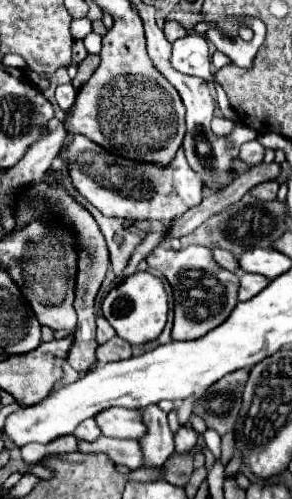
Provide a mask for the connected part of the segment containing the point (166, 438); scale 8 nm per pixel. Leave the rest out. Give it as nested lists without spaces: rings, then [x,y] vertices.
[[[148,406],[146,410],[142,410],[142,414],[144,414],[144,422],[148,424],[148,434],[140,442],[144,456],[142,466],[160,468],[174,452],[174,438],[168,428],[166,414],[158,406]]]

